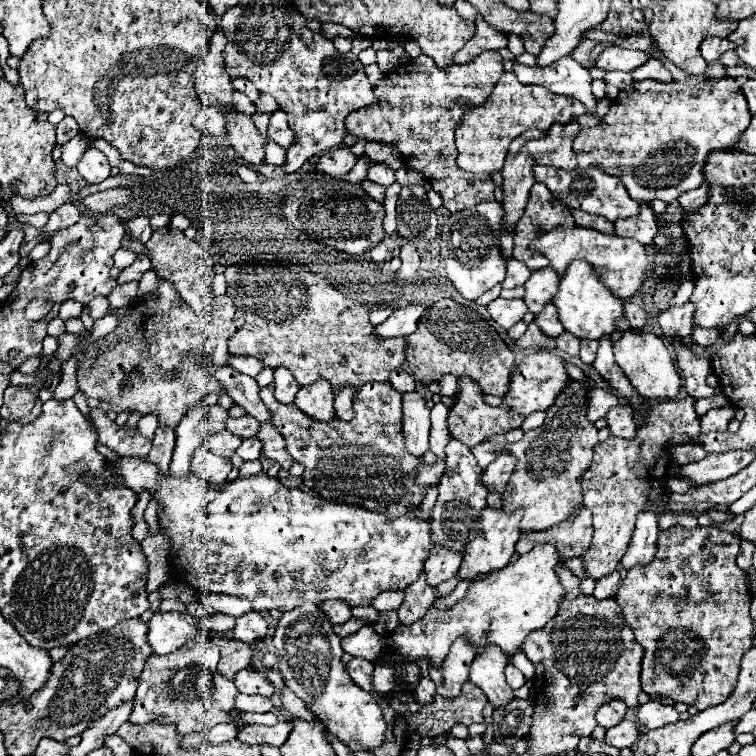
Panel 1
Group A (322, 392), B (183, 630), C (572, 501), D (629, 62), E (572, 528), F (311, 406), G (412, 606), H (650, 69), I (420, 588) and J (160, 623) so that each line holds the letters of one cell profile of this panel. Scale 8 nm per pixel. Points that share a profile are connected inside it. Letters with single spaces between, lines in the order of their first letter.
A F
B J
C
D
E
G I
H

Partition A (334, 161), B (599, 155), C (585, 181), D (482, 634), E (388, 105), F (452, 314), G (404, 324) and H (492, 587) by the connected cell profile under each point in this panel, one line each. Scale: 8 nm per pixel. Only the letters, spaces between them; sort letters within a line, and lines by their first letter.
A
B
C
D H
E
F
G

